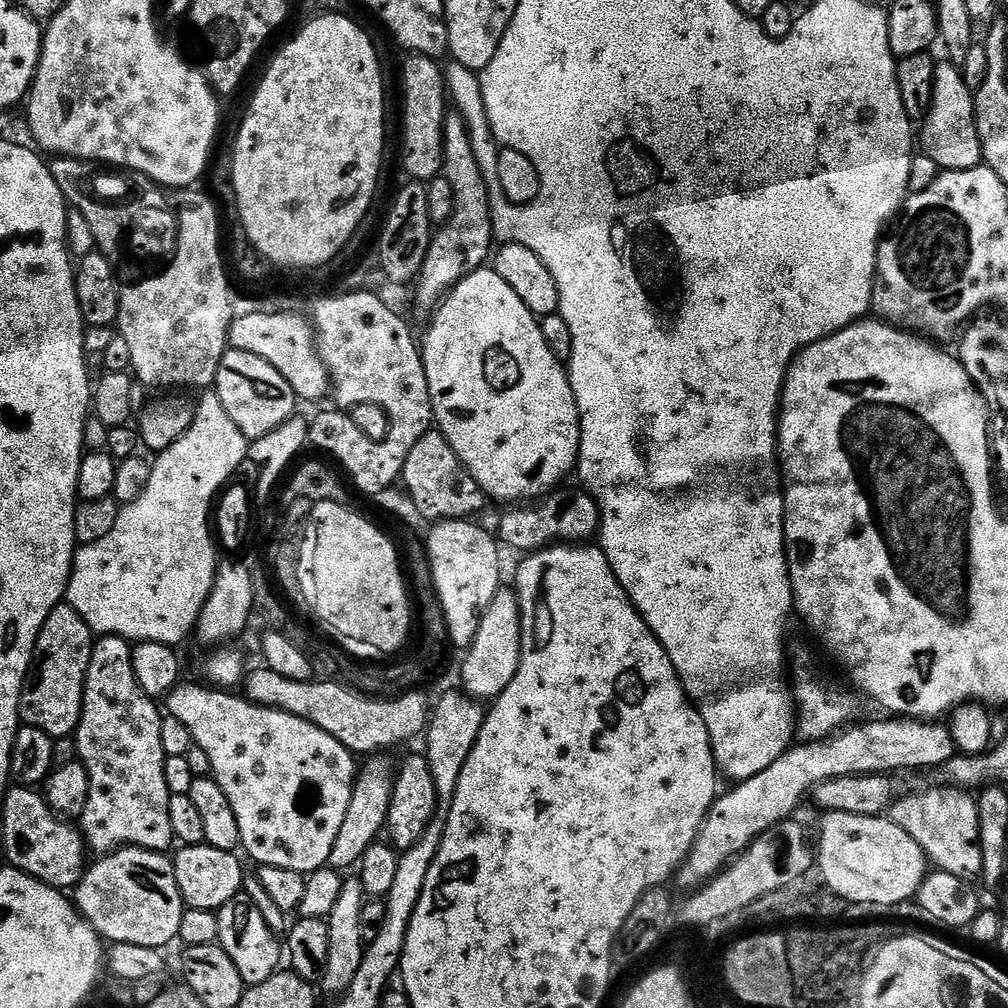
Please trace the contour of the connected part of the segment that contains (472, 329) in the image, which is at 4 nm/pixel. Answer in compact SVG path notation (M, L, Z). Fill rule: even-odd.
M490 267L476 269L465 280L460 280L456 287L440 301L438 307L431 313L432 325L428 328L424 340L422 336L422 355L424 357L424 369L426 370L426 382L430 386L430 402L432 403L432 419L435 427L450 442L454 454L464 463L464 468L478 482L478 486L484 491L489 501L501 500L504 506L516 506L521 502L532 502L537 498L543 498L553 491L564 480L568 471L577 467L580 459L580 411L578 402L574 398L572 384L568 380L568 369L554 354L550 354L550 346L546 346L546 338L542 338L540 320L510 290L510 286L503 278Z

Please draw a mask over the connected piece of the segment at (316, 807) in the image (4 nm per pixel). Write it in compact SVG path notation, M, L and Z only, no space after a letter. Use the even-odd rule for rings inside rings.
M187 682L177 684L166 697L166 705L168 704L166 712L167 715L178 718L178 722L182 722L182 726L186 726L186 730L190 730L195 747L206 750L206 758L210 758L212 767L211 779L216 780L218 786L222 786L222 794L226 794L226 798L230 798L230 807L234 809L234 818L238 818L238 830L243 851L248 851L256 859L257 865L282 866L282 870L311 874L325 867L330 858L330 850L334 850L338 830L342 830L342 821L346 819L346 810L350 810L352 787L355 786L358 775L357 757L346 746L342 746L342 742L338 742L338 738L326 734L326 730L322 730L294 714L286 714L277 708L264 708L241 695L232 696L236 694L231 691L217 690L211 686L205 686L203 683L200 684L187 684Z

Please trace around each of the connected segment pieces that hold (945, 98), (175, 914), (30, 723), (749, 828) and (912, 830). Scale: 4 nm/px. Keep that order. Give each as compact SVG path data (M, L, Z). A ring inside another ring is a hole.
M937 63L934 74L932 101L922 121L918 140L924 143L923 155L933 159L940 170L961 172L981 163L980 139L976 130L976 102L973 89L966 86L963 71L949 63Z
M129 846L97 860L100 861L85 871L84 877L74 889L74 903L97 936L112 944L150 946L157 950L164 950L171 940L175 941L179 937L186 905L178 890L174 863L165 853Z
M67 602L57 604L38 634L32 665L20 691L20 718L27 727L42 730L53 741L75 733L84 705L84 683L93 643L94 633L82 617Z
M884 718L869 724L845 727L826 740L800 742L775 760L762 774L739 781L733 792L719 797L696 835L688 858L678 869L678 880L687 890L696 890L728 867L745 848L752 845L766 830L789 819L792 812L817 784L843 776L879 776L897 774L907 768L931 770L957 755L951 727L940 722L911 718Z
M931 787L913 796L901 795L890 809L890 819L902 826L902 830L906 830L906 834L910 834L918 846L922 846L929 861L939 871L969 882L975 881L975 876L977 879L984 871L976 800L968 797L971 795L962 788Z

